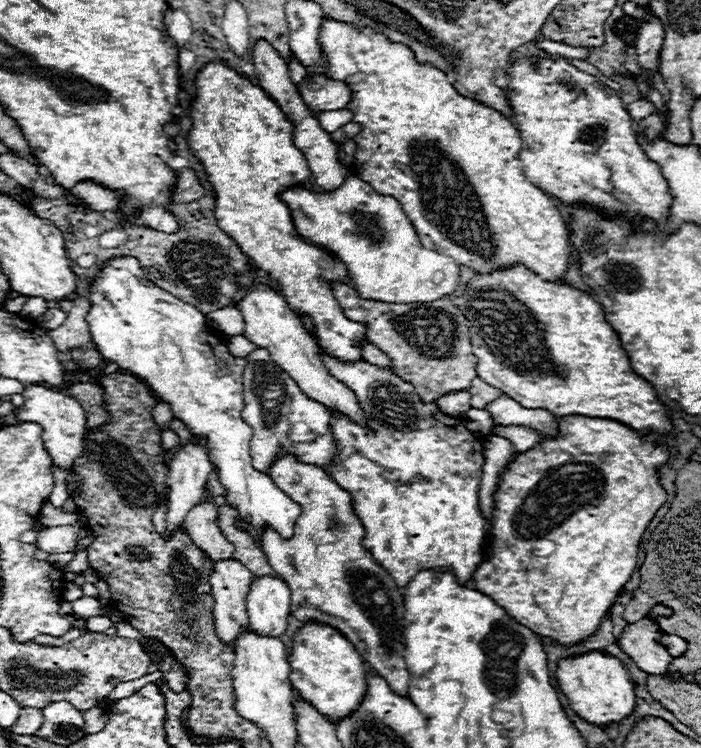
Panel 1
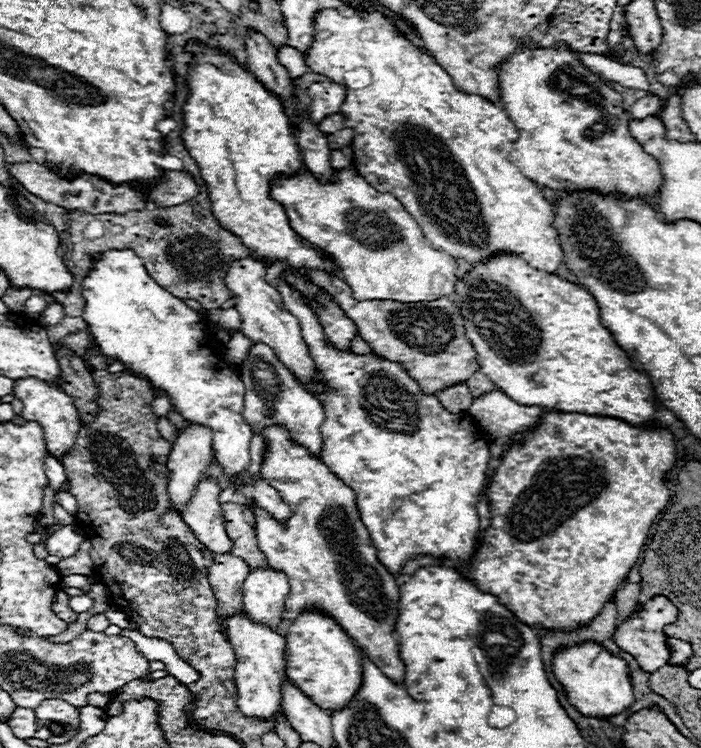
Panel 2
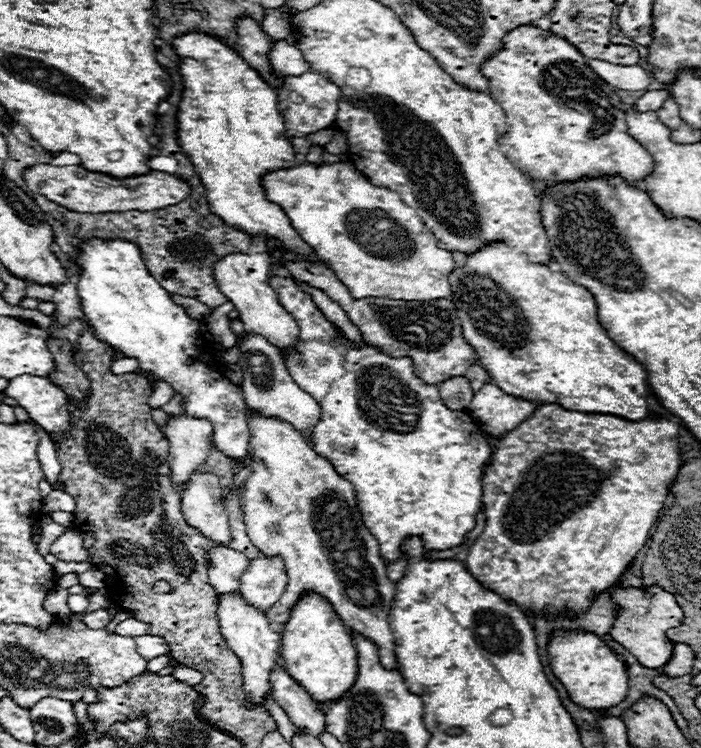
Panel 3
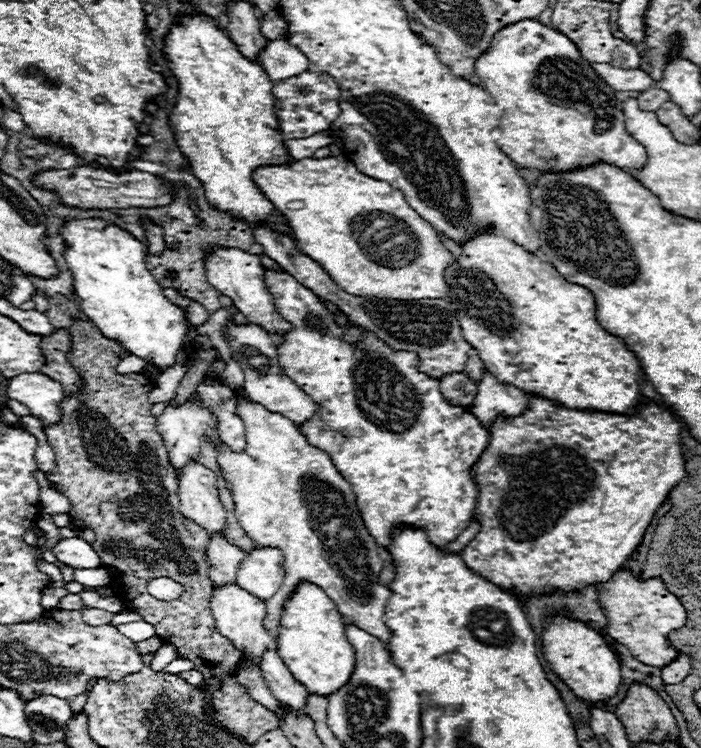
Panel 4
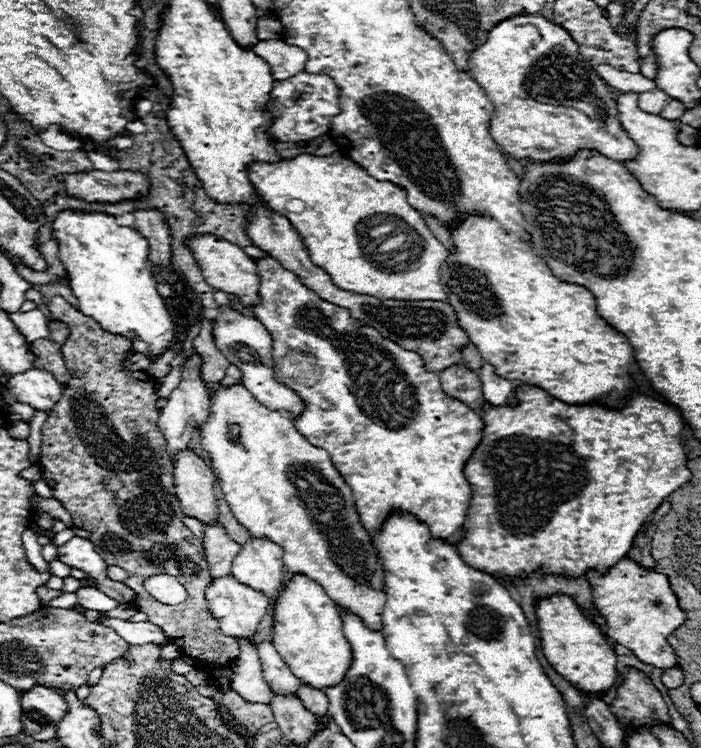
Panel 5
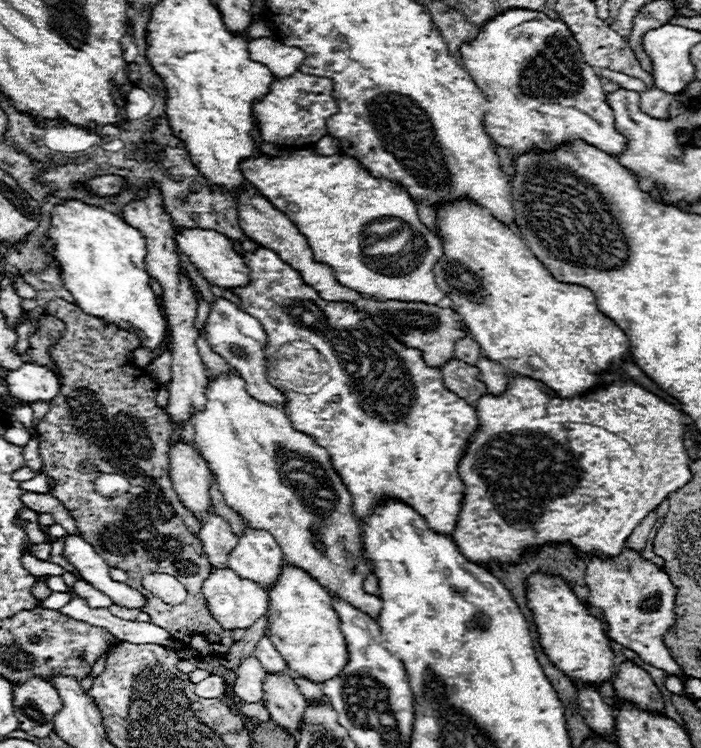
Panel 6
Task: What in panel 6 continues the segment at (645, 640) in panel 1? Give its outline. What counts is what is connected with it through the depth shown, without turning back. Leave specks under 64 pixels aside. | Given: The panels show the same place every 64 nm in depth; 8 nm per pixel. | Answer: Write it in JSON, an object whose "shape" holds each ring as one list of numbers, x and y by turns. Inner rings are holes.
{"shape":[[624,550,612,560,590,558,586,566,586,586,590,590,588,604,600,608,604,614,604,620,608,624,608,638,634,650,646,664,654,668,660,668,668,674,678,668,678,664,670,656,670,650,664,644,664,634,676,622,676,588,672,586,666,572,662,572,652,562,646,562,640,552]]}

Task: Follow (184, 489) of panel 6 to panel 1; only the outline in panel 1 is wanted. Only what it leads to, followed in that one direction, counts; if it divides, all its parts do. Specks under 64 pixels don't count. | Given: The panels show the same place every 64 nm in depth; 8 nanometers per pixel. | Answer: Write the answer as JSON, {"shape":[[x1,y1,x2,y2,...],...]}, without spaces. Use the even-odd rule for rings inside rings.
{"shape":[[204,496,204,502,194,506,184,520,190,540,194,540,194,544,198,544,198,548,202,548,202,552,206,552,212,562,232,558,234,554,234,546,222,536,216,518,218,508,214,506,212,498]]}

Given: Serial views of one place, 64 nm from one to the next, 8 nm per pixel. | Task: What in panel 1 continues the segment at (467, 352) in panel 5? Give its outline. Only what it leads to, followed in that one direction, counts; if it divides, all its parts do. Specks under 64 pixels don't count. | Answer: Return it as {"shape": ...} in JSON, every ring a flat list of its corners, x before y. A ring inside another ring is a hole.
{"shape":[[478,376,472,380,470,384,470,406,472,408,486,408,488,402,494,402,498,396,504,396,498,388,488,386,486,382,482,382]]}

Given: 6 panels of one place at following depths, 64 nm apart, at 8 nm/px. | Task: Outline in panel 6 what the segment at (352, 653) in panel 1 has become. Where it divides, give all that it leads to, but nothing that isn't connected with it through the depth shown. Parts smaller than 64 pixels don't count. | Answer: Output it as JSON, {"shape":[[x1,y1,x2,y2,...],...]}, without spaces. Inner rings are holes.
{"shape":[[286,566,278,582,268,590,270,606,268,606,268,636,286,660,288,668,310,682,326,682,348,662,346,640,340,632,340,618,332,608,332,596,326,588,322,588,310,574,300,568]]}

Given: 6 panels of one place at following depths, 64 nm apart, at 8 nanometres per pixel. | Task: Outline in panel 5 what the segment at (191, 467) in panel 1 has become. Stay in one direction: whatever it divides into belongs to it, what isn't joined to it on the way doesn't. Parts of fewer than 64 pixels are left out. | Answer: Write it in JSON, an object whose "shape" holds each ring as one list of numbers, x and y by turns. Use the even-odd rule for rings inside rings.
{"shape":[[194,354,186,362,180,386,168,398,168,404,162,408,162,416,158,416,158,428,162,428,162,434,166,436,166,448,172,458,182,450,190,450,190,442,194,432,198,432,198,424,206,422,210,412,210,396,206,392,206,382,200,378,198,368,200,368,200,358,198,354]]}

